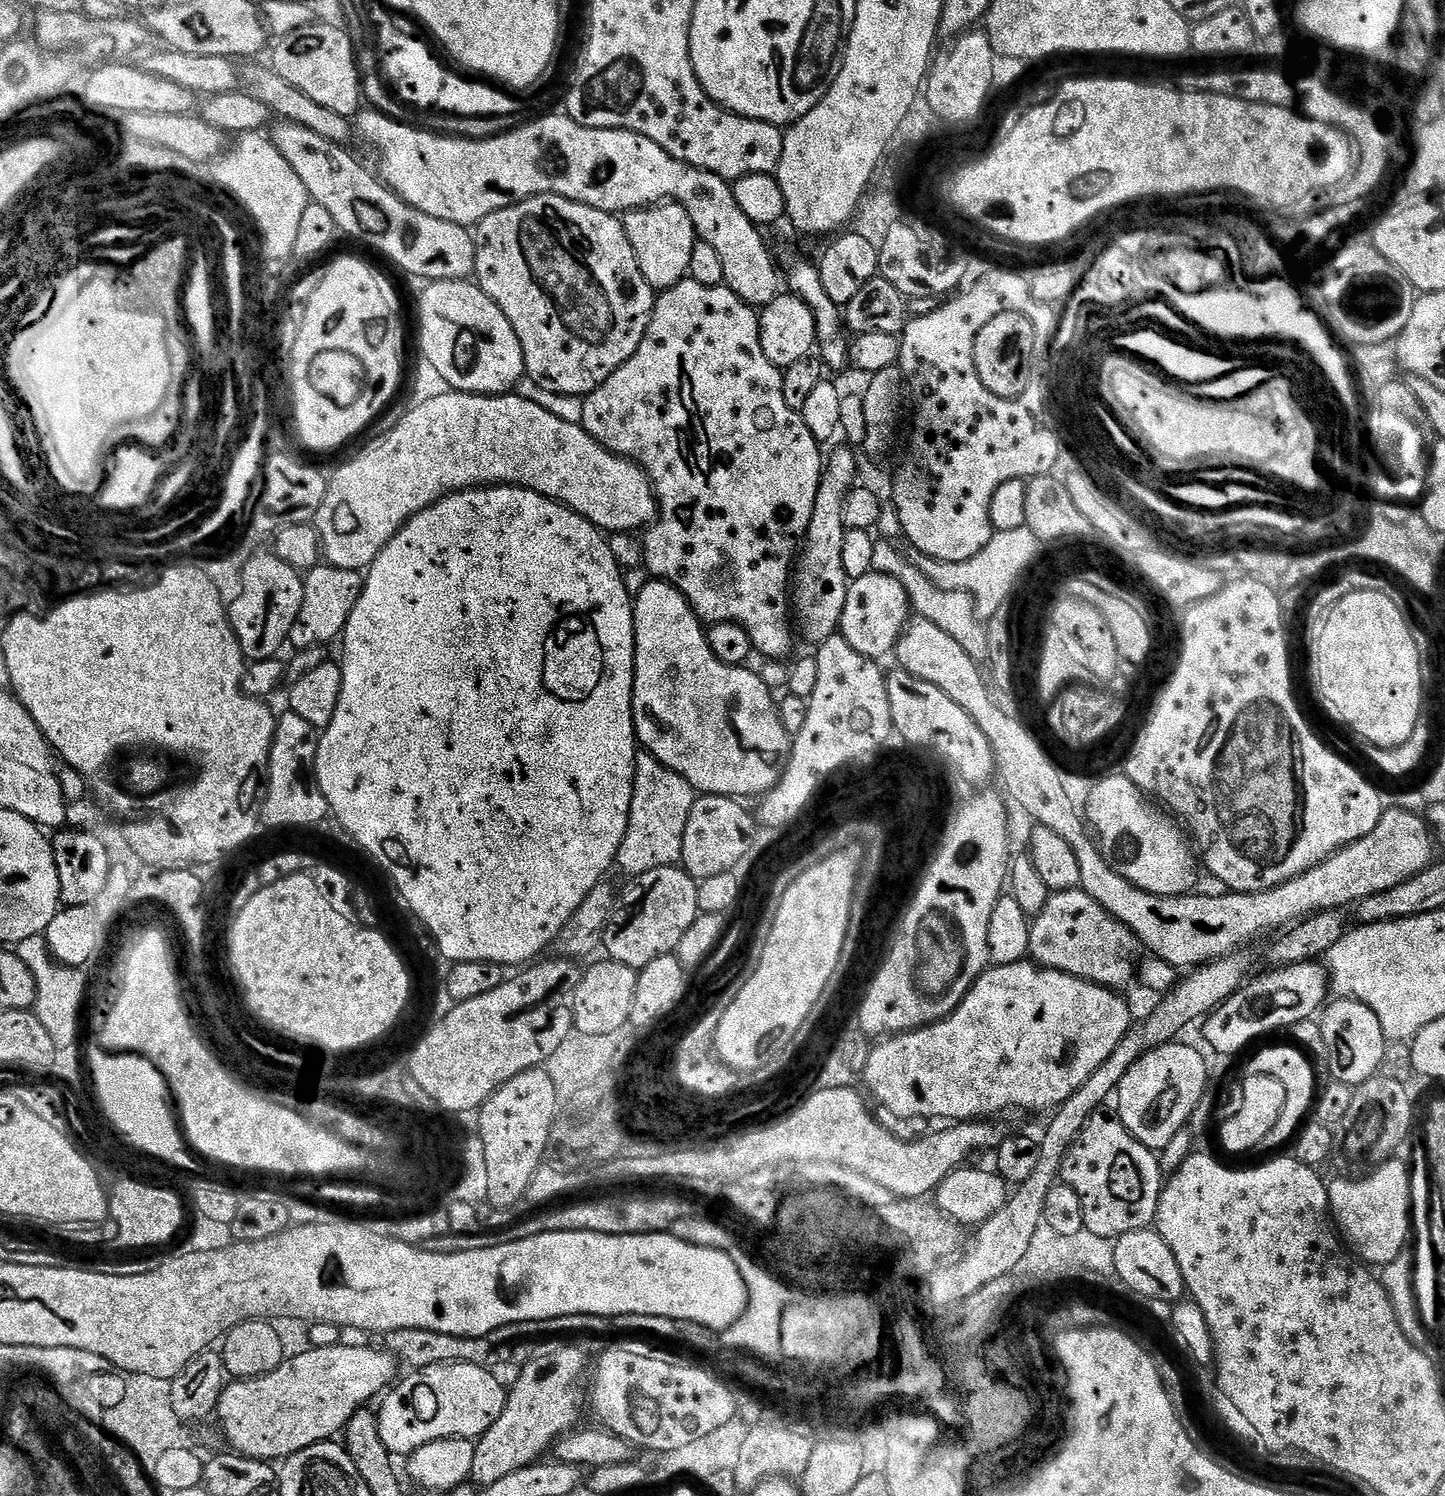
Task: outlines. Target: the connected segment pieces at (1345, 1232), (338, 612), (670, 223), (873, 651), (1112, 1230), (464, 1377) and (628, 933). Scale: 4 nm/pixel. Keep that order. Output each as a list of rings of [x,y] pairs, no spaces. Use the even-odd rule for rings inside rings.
[[[1393,1158],[1388,1160],[1380,1168],[1376,1169],[1374,1172],[1369,1173],[1366,1177],[1363,1178],[1339,1178],[1340,1180],[1331,1181],[1328,1187],[1328,1204],[1329,1204],[1329,1213],[1333,1219],[1333,1223],[1341,1236],[1341,1239],[1346,1240],[1347,1249],[1365,1265],[1373,1266],[1376,1268],[1383,1268],[1388,1265],[1390,1262],[1398,1258],[1398,1254],[1402,1252],[1404,1248],[1408,1246],[1408,1234],[1410,1232],[1410,1174],[1408,1172],[1407,1166],[1399,1161],[1398,1158]]]
[[[321,562],[309,568],[304,581],[302,610],[292,627],[290,644],[293,649],[313,648],[319,644],[331,645],[331,640],[339,641],[344,634],[344,627],[364,589],[364,576],[354,570],[342,570],[338,566]]]
[[[665,202],[650,208],[638,208],[635,212],[623,213],[622,223],[626,238],[630,238],[630,246],[634,246],[642,278],[646,278],[652,288],[672,288],[686,279],[690,270],[690,253],[694,251],[698,237],[683,206]]]
[[[870,571],[862,578],[849,583],[846,606],[842,610],[838,632],[839,635],[846,638],[846,642],[850,642],[850,646],[854,646],[854,650],[858,650],[858,654],[879,661],[880,656],[891,657],[895,653],[896,643],[900,640],[900,635],[904,633],[905,628],[907,628],[909,619],[910,605],[907,592],[901,582],[896,581],[893,577],[886,576],[884,573]]]
[[[1107,1111],[1094,1113],[1086,1126],[1070,1146],[1061,1167],[1062,1182],[1082,1198],[1084,1226],[1090,1234],[1115,1241],[1134,1230],[1149,1227],[1155,1221],[1161,1191],[1166,1183],[1160,1171],[1160,1157],[1153,1149],[1138,1142],[1128,1132],[1128,1128],[1115,1115],[1107,1116]]]
[[[464,1363],[436,1364],[409,1371],[409,1376],[404,1381],[401,1379],[379,1401],[381,1404],[376,1412],[376,1421],[378,1434],[382,1434],[382,1446],[386,1446],[386,1450],[391,1452],[393,1457],[407,1458],[430,1442],[438,1442],[455,1436],[460,1436],[463,1440],[475,1441],[484,1436],[486,1430],[490,1430],[490,1426],[494,1426],[498,1418],[502,1418],[502,1410],[508,1401],[506,1384],[503,1384],[491,1371],[495,1372],[491,1367],[483,1364]]]
[[[680,866],[655,868],[635,877],[633,884],[636,885],[624,897],[619,897],[618,907],[604,931],[602,948],[608,951],[605,952],[607,959],[639,970],[654,962],[654,958],[673,955],[686,930],[701,915],[697,883]]]

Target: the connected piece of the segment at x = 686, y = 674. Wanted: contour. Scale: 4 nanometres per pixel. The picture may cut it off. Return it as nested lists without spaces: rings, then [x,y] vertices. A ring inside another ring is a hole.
[[[649,579],[648,583],[644,585],[644,589],[635,593],[634,622],[636,623],[636,673],[632,691],[632,713],[634,714],[636,738],[642,745],[643,751],[649,752],[662,766],[674,770],[674,774],[686,778],[686,782],[690,782],[690,786],[695,788],[697,793],[706,796],[759,798],[775,784],[780,783],[784,767],[788,765],[788,758],[792,755],[793,737],[789,736],[786,726],[782,726],[777,697],[775,695],[772,697],[767,682],[758,673],[751,672],[751,667],[718,662],[718,658],[714,658],[714,650],[710,650],[705,625],[696,617],[696,611],[686,602],[686,598],[681,592],[666,580]]]

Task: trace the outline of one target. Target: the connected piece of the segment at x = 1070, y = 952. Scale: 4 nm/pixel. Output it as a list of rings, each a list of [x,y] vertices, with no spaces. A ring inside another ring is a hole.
[[[1083,890],[1070,892],[1058,892],[1049,895],[1046,906],[1032,920],[1030,930],[1029,957],[1042,968],[1053,968],[1059,972],[1065,972],[1071,976],[1077,976],[1083,980],[1089,980],[1091,984],[1100,984],[1103,988],[1124,990],[1138,972],[1138,941],[1134,933],[1126,926],[1119,924],[1090,894]]]

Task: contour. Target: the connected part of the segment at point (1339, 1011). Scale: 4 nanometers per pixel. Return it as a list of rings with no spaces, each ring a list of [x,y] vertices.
[[[1336,998],[1323,1009],[1318,1023],[1330,1052],[1330,1076],[1333,1081],[1355,1086],[1365,1084],[1380,1072],[1386,1041],[1382,1022],[1378,1022],[1378,1014],[1374,1014],[1370,1006],[1366,1006],[1361,1000]]]

